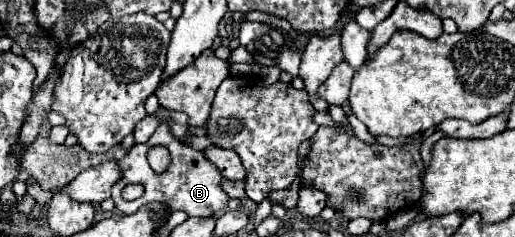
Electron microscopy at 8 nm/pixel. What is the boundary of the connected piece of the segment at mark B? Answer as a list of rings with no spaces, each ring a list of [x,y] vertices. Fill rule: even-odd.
[[[162,122],[156,132],[152,134],[152,138],[146,142],[146,144],[136,144],[128,150],[126,158],[118,160],[118,166],[120,166],[120,180],[112,186],[112,200],[116,204],[116,208],[122,212],[122,214],[136,214],[142,206],[146,204],[152,204],[152,202],[158,202],[162,206],[166,206],[166,212],[172,214],[172,212],[186,212],[188,216],[200,216],[200,218],[208,218],[208,216],[218,216],[216,212],[220,210],[226,210],[228,208],[228,194],[222,190],[222,176],[220,176],[220,170],[216,170],[216,166],[212,166],[208,162],[208,158],[200,152],[200,150],[194,150],[190,148],[188,144],[180,142],[174,138],[174,134],[170,132],[170,124],[168,122]],[[154,144],[162,144],[170,150],[172,154],[172,162],[168,166],[166,172],[162,174],[156,174],[148,162],[146,162],[146,150]],[[134,182],[140,182],[144,186],[144,196],[140,196],[138,200],[132,200],[132,202],[126,202],[120,192],[126,184],[134,184]]]

